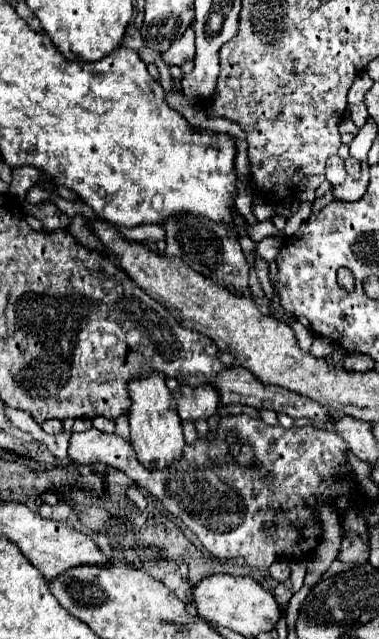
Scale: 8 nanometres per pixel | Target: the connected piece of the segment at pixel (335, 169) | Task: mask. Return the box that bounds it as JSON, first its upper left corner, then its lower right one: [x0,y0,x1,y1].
[325,156,347,186]

